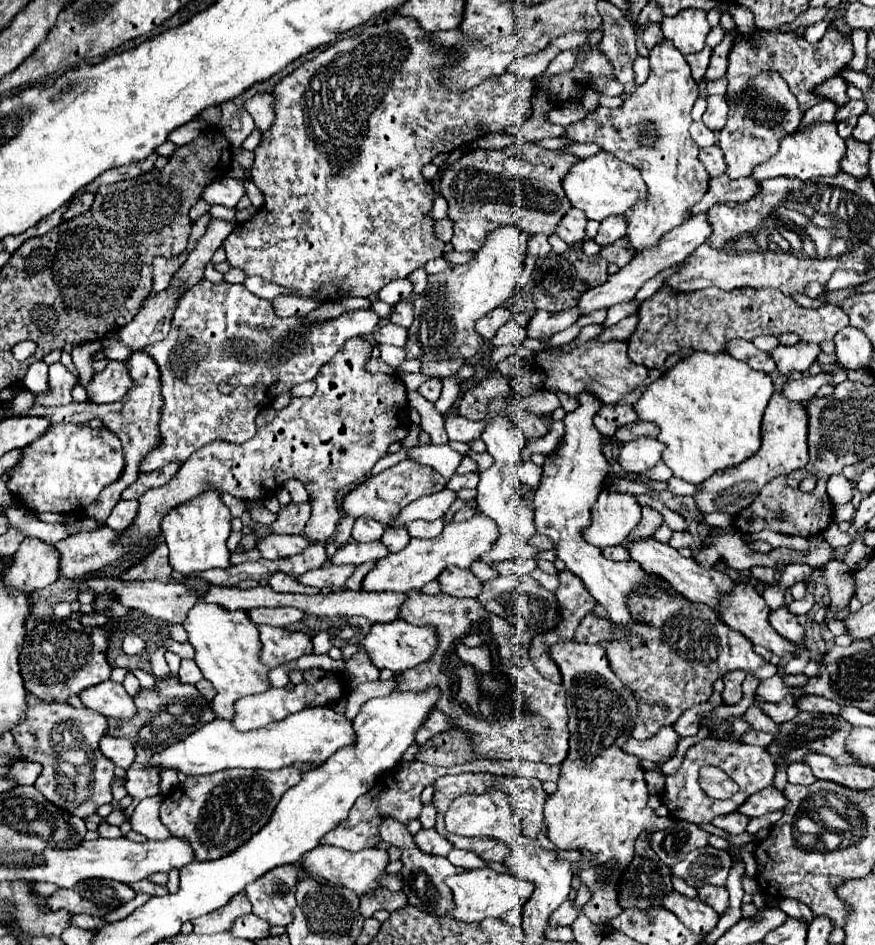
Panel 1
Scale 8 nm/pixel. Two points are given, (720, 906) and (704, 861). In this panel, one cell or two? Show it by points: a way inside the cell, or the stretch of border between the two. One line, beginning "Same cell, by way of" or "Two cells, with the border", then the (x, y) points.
Two cells, with the border (697, 889), (698, 887), (705, 886), (705, 884), (712, 884), (713, 886), (725, 887)

